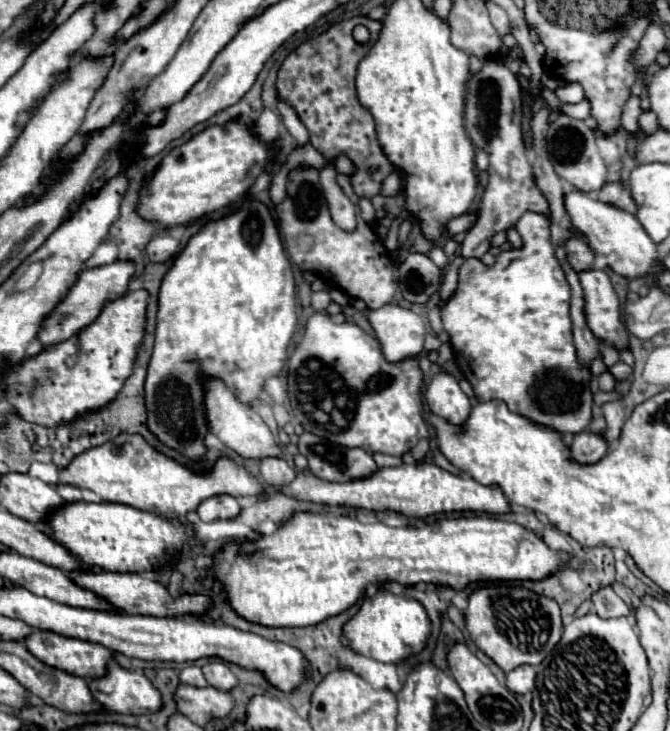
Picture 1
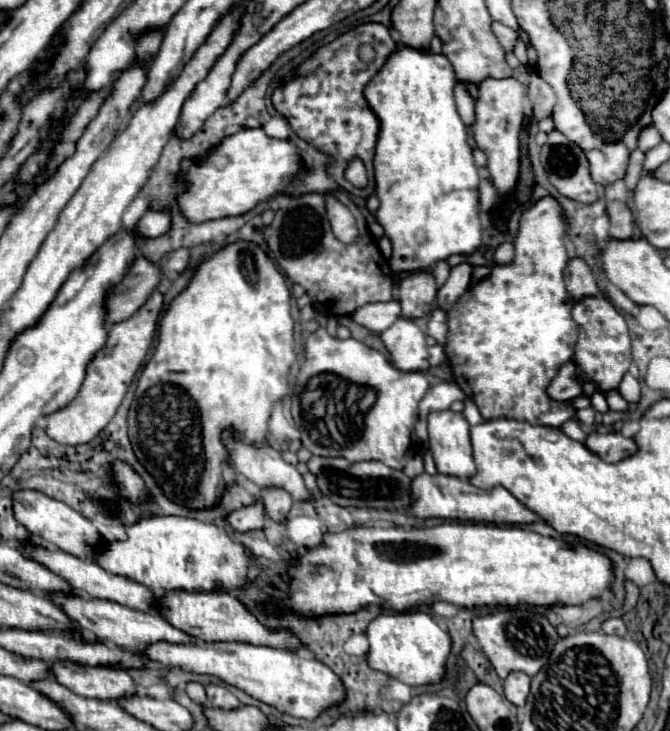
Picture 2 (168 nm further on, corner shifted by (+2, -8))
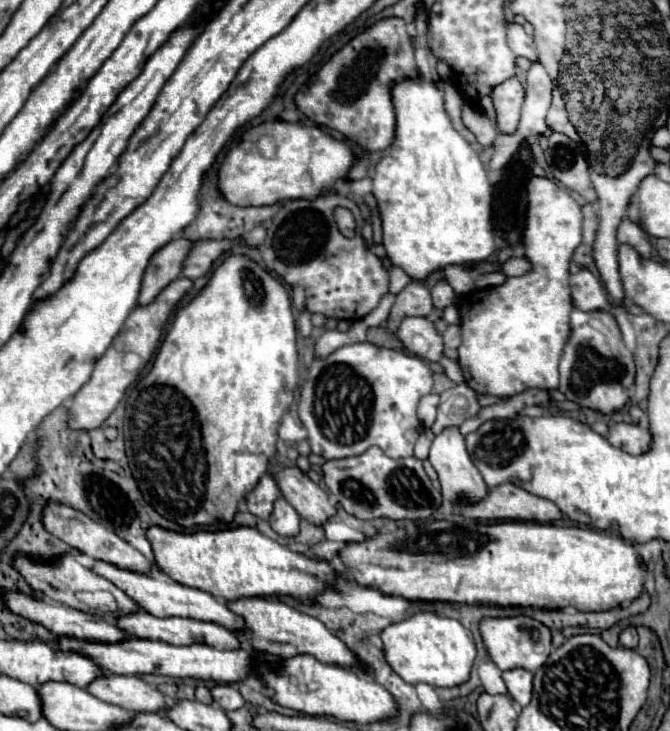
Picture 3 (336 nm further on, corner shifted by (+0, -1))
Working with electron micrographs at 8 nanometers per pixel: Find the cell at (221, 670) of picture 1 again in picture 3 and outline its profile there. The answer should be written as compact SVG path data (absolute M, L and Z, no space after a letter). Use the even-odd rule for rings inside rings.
M215 685L215 687L211 689L211 693L213 693L215 703L217 703L221 709L225 709L225 711L241 709L241 707L245 705L241 693L235 691L231 685Z

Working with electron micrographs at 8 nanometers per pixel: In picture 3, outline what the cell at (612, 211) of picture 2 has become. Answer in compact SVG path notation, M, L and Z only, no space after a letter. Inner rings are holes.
M623 221L621 225L619 225L619 231L617 231L617 241L619 243L625 243L625 245L631 245L641 257L651 257L651 253L653 253L653 247L651 247L651 243L649 243L649 237L647 237L647 233L639 227L639 225L635 225L635 223L631 223L631 221Z

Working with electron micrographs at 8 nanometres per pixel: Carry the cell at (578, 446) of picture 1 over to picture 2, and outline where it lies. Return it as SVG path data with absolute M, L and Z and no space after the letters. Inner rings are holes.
M619 432L609 434L589 434L585 446L605 462L619 462L637 452L633 438L625 438Z

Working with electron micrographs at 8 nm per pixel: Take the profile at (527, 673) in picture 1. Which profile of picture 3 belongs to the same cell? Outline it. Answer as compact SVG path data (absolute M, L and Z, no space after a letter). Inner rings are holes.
M525 669L505 671L503 681L513 701L517 701L521 707L525 707L531 701L531 693L533 693L533 673L531 671L525 671Z

